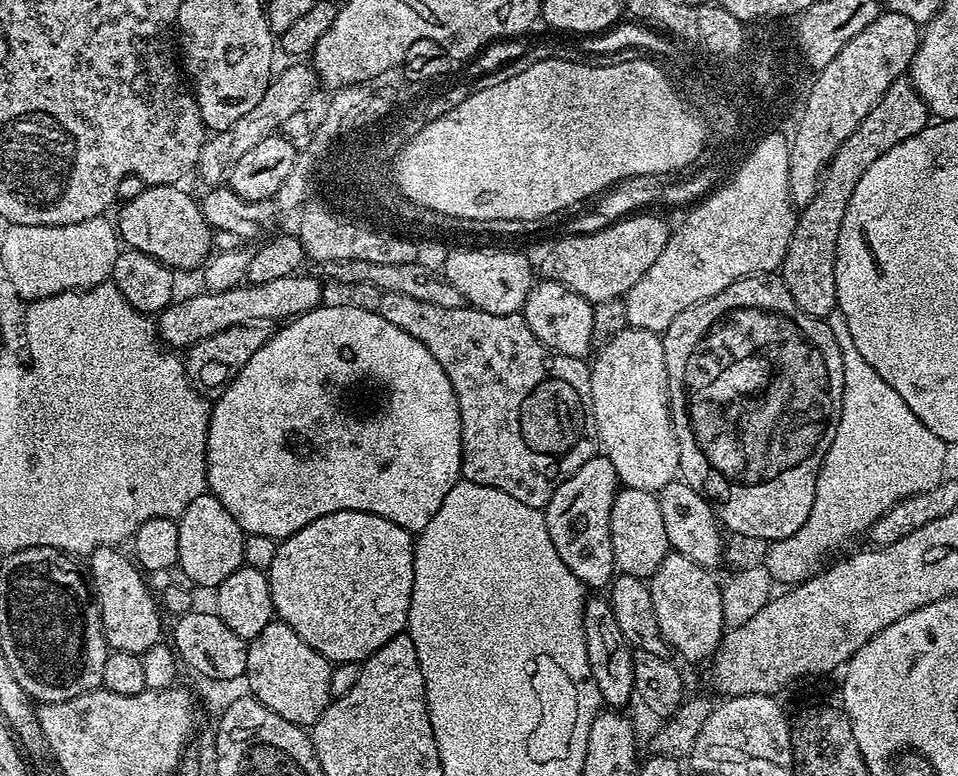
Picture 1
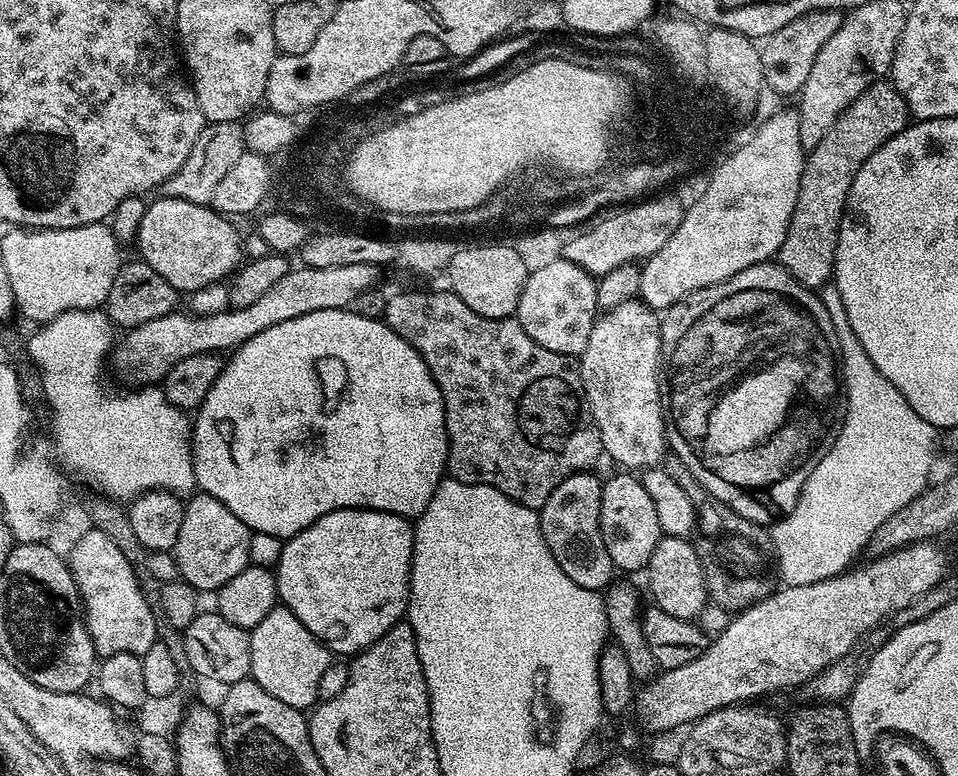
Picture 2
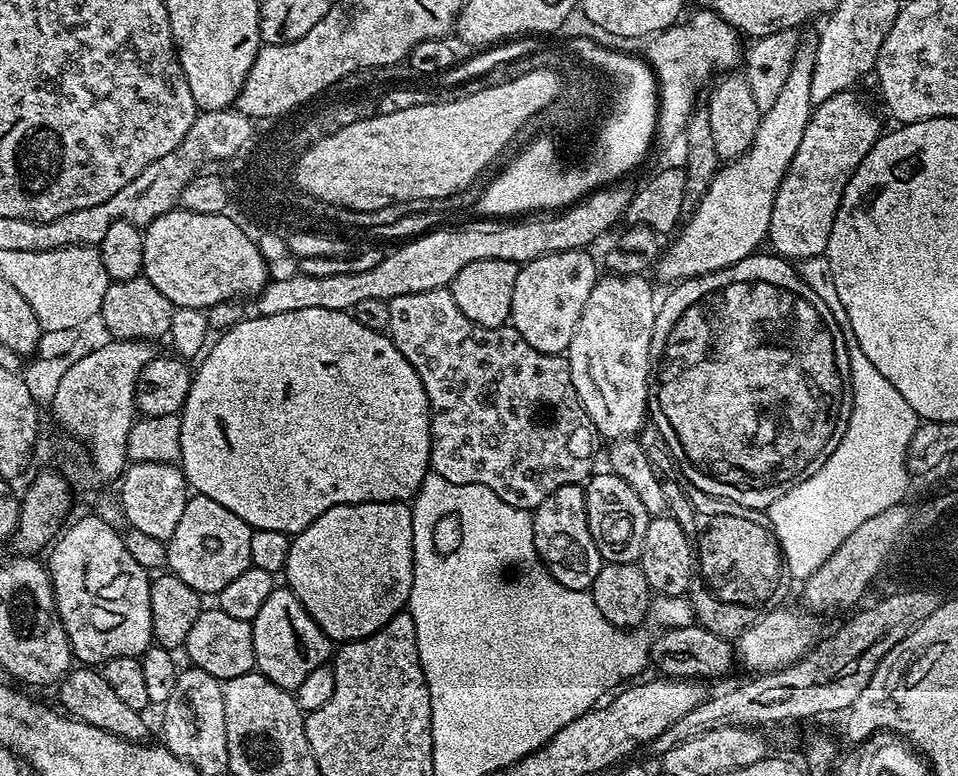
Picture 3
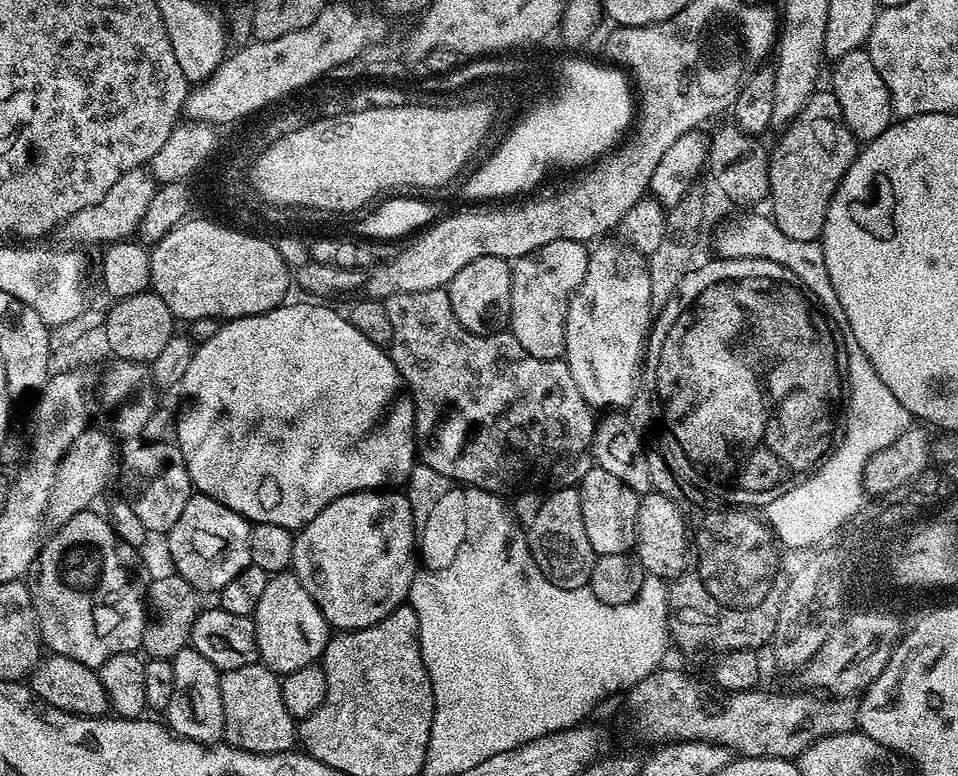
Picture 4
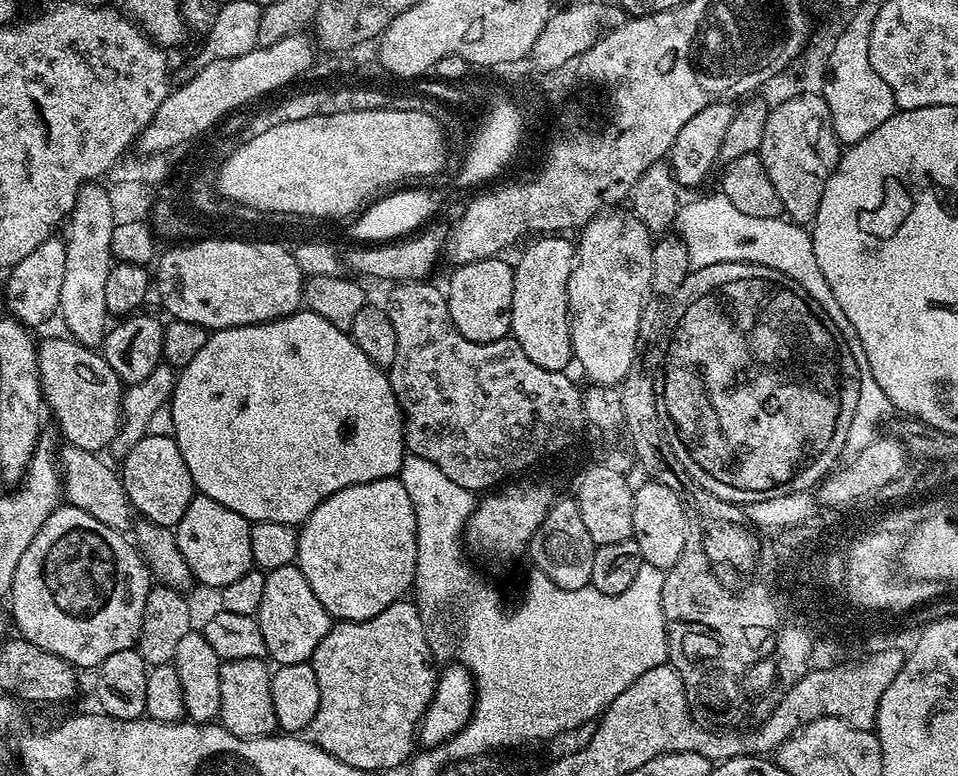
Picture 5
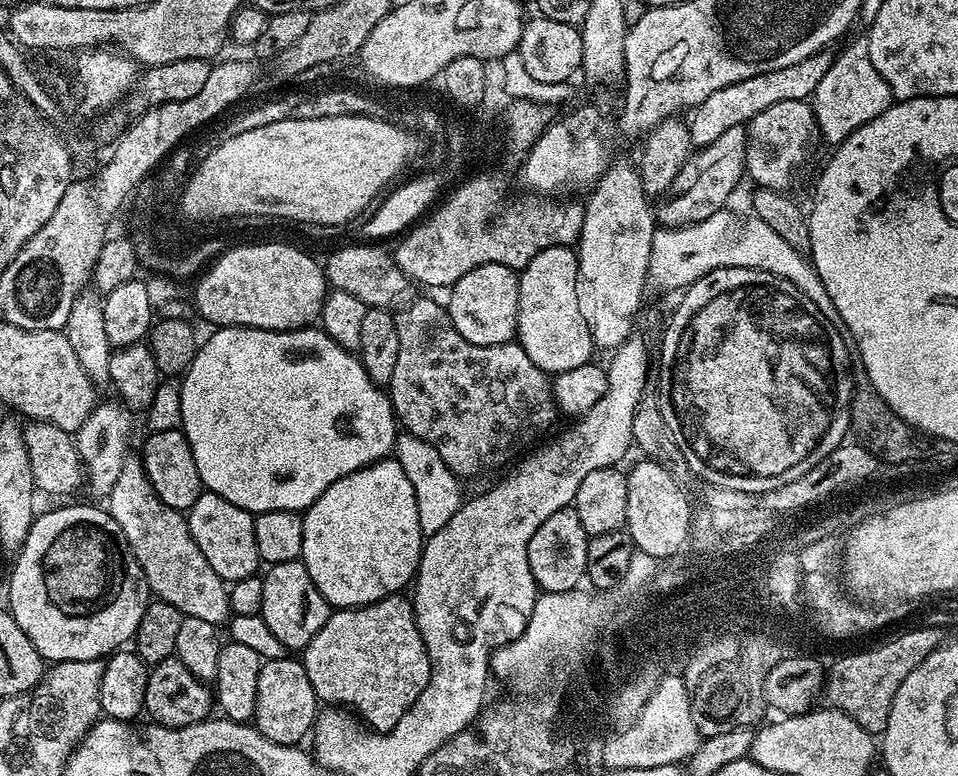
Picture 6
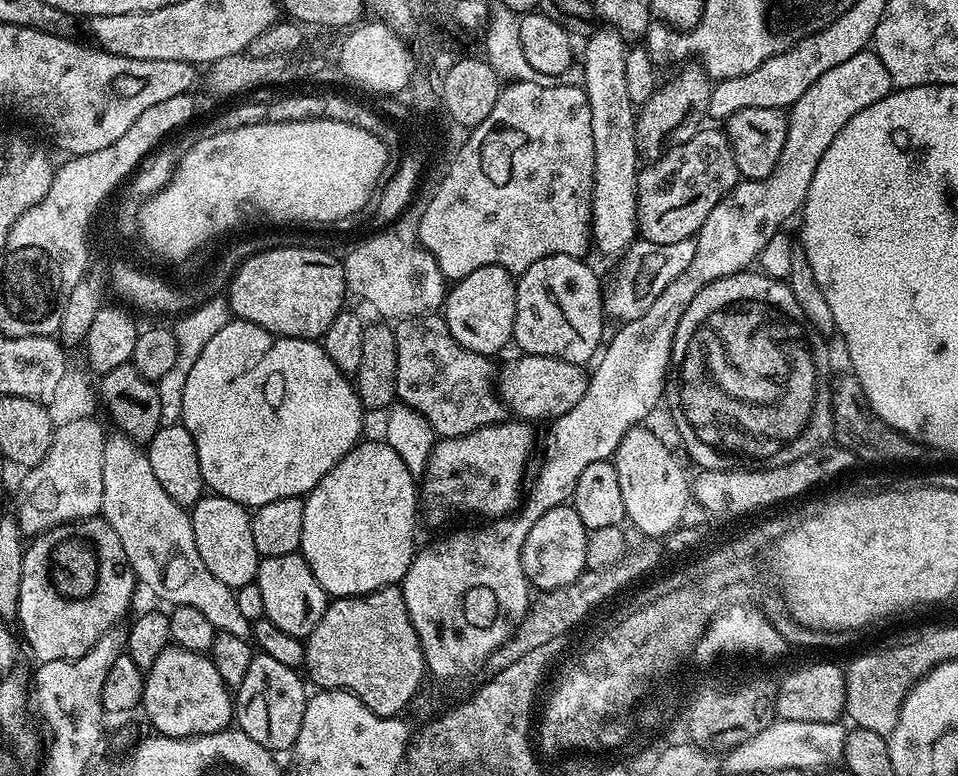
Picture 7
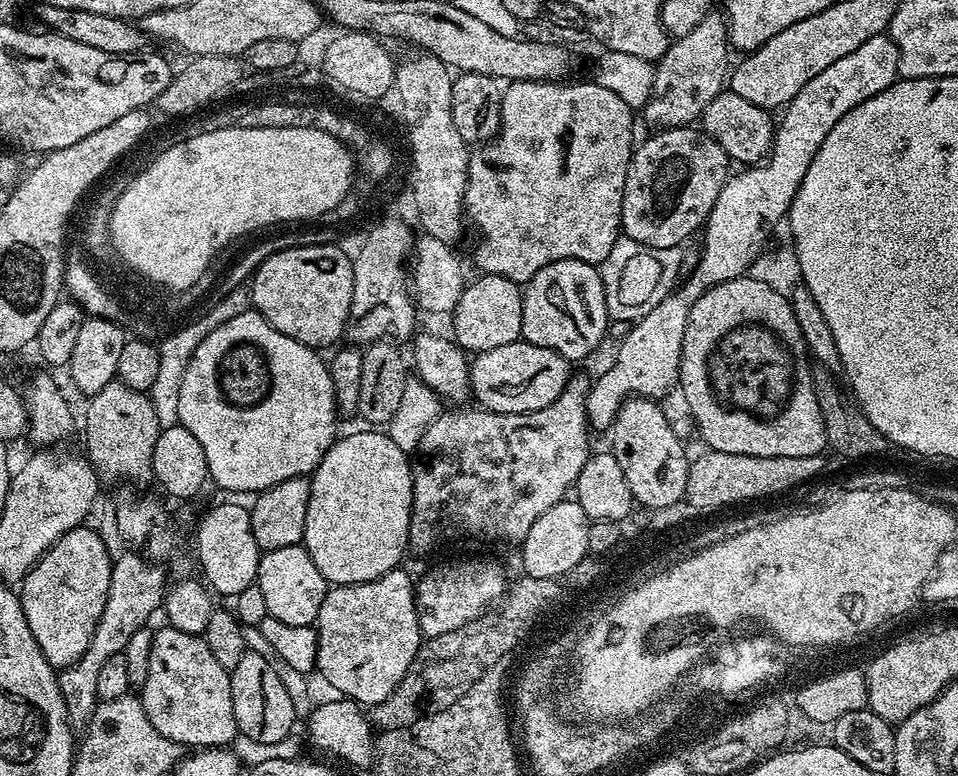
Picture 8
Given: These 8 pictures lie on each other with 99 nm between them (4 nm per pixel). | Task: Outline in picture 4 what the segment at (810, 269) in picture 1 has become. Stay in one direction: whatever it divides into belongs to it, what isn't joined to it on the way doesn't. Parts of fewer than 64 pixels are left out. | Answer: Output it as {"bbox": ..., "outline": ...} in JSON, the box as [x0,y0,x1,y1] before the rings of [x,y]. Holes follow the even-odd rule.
{"bbox":[768,90,856,242],"outline":[[[817,90],[777,136],[780,137],[776,145],[771,145],[768,157],[770,215],[778,230],[789,238],[798,238],[798,242],[820,240],[830,198],[856,157],[856,135],[846,126],[835,94],[831,90]]]}

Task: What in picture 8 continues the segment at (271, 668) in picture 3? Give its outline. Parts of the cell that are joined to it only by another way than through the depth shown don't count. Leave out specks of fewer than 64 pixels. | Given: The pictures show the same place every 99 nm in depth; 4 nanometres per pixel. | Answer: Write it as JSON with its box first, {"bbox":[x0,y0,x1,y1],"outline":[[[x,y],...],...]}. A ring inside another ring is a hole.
{"bbox":[256,543,330,626],"outline":[[[303,543],[294,546],[282,546],[282,550],[270,550],[263,553],[258,562],[256,575],[258,590],[266,601],[268,615],[286,626],[312,626],[318,618],[322,598],[326,598],[330,587],[324,575],[314,566],[314,558],[304,549]]]}

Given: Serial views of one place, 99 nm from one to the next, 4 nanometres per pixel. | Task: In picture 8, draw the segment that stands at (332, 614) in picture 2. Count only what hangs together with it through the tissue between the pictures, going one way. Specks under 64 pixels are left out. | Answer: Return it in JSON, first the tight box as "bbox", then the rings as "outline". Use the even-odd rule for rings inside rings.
{"bbox":[303,430,412,585],"outline":[[[364,430],[368,432],[352,432],[349,436],[341,435],[334,443],[328,447],[328,452],[322,458],[322,462],[311,473],[312,489],[310,490],[310,506],[306,510],[306,530],[304,531],[303,546],[314,558],[314,566],[324,575],[324,579],[329,585],[357,584],[358,582],[370,582],[382,574],[386,574],[390,569],[397,567],[401,563],[404,552],[409,551],[408,531],[410,530],[410,518],[412,517],[412,464],[409,453],[403,452],[388,437],[384,430]]]}

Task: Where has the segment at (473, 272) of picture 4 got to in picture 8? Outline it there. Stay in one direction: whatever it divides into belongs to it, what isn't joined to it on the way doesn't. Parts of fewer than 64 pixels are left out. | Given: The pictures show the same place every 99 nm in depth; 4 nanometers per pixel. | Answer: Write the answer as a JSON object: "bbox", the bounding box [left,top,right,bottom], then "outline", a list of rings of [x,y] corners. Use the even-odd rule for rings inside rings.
{"bbox":[450,275,524,354],"outline":[[[477,275],[477,280],[467,285],[450,313],[452,332],[457,344],[465,353],[475,354],[486,350],[495,350],[497,346],[506,346],[521,339],[522,302],[524,293],[521,285],[505,276]]]}

